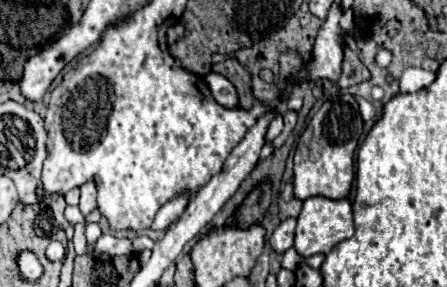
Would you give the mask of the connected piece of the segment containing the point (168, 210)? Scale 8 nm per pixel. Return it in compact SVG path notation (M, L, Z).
M182 191L178 197L170 199L156 215L154 223L152 223L152 229L168 229L182 213L184 213L184 207L188 205L188 199L190 199L190 191Z

